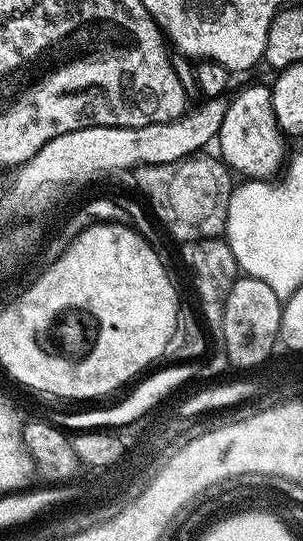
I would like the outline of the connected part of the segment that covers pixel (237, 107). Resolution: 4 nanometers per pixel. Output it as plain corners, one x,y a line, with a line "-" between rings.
255,83
244,91
231,95
217,140
218,154
232,172
240,171
243,177
263,179
272,176
284,164
285,136
275,124
275,110
271,104
270,86

